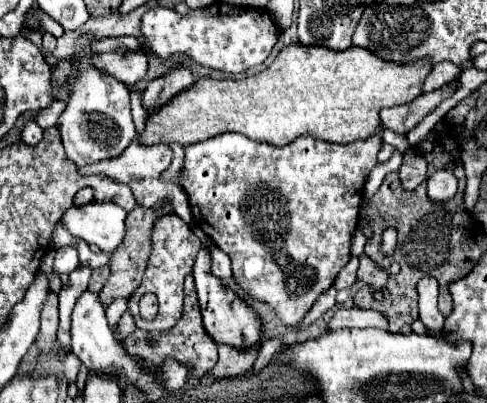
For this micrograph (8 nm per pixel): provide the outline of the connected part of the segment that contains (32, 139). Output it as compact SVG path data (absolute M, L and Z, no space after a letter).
M27 121L27 123L25 123L25 129L23 129L21 141L23 141L25 145L35 147L35 145L41 141L41 137L43 137L43 129L41 129L35 121Z

